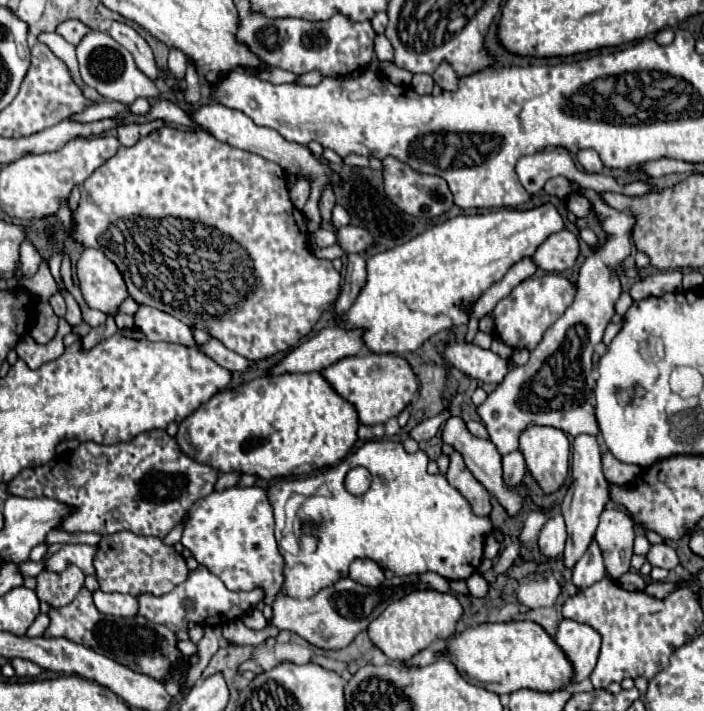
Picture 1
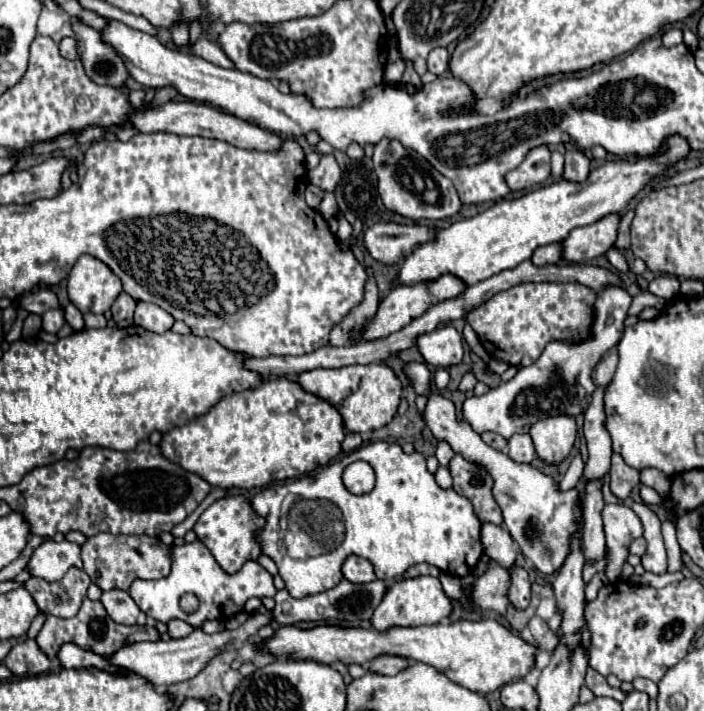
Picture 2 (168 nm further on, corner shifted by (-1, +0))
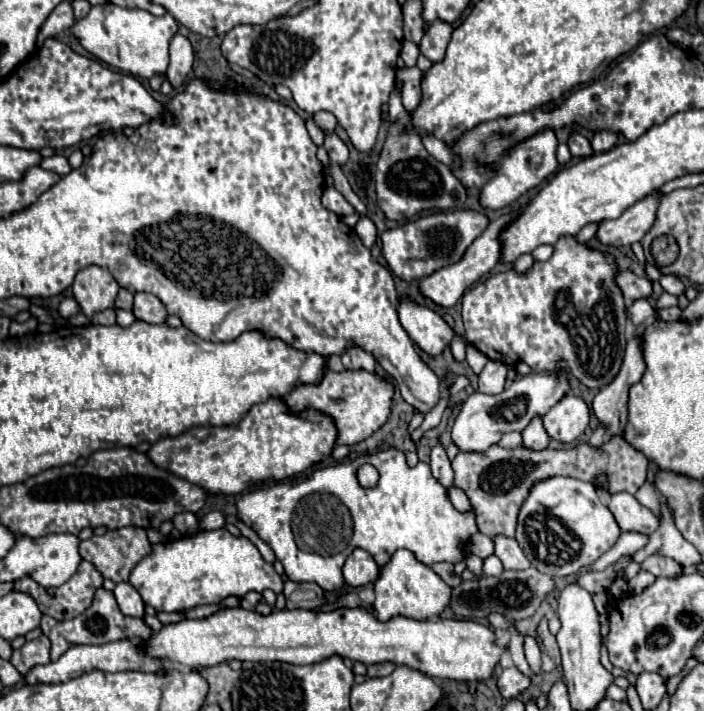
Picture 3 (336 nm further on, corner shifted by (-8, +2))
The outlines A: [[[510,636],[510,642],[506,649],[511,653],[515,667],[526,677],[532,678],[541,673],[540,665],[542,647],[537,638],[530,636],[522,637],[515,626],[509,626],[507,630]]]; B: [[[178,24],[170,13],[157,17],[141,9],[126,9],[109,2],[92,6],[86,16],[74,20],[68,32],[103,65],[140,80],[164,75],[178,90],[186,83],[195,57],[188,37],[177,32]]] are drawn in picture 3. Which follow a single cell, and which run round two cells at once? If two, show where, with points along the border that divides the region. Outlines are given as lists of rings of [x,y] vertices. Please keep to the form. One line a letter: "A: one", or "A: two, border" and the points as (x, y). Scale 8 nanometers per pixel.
A: two, border (525, 637), (523, 640), (524, 656), (534, 674)
B: two, border (176, 31), (168, 43), (168, 64), (164, 74)

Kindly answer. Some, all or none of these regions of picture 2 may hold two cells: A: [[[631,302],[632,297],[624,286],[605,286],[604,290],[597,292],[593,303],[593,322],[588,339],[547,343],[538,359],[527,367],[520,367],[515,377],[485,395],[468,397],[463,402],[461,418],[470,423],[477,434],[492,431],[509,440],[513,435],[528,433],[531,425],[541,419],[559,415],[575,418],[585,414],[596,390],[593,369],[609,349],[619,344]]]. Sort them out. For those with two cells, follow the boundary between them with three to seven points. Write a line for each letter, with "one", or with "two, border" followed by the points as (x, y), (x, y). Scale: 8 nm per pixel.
A: one

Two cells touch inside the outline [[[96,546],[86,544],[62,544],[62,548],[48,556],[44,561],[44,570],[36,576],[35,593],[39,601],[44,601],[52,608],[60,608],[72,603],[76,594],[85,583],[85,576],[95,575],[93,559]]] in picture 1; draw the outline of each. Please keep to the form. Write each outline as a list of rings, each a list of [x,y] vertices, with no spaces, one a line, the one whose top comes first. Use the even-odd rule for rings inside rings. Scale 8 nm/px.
[[[62,544],[62,548],[48,556],[44,561],[44,570],[60,573],[68,566],[74,565],[83,571],[84,576],[95,575],[93,559],[96,546],[86,544]]]
[[[68,566],[60,573],[42,570],[36,576],[35,593],[39,601],[52,608],[60,608],[72,603],[85,583],[85,576],[79,567]]]

